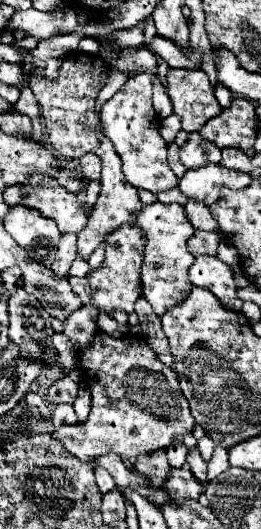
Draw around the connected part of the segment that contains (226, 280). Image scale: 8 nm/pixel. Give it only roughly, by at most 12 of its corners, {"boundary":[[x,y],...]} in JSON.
{"boundary":[[197,256],[193,286],[211,290],[237,312],[233,272],[217,256]]}

